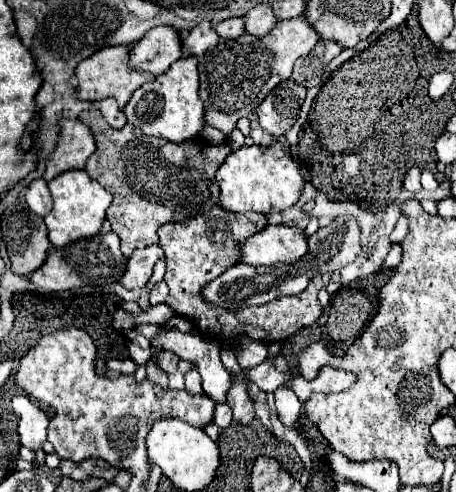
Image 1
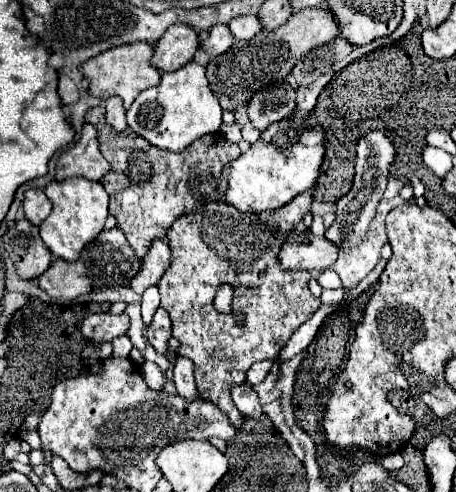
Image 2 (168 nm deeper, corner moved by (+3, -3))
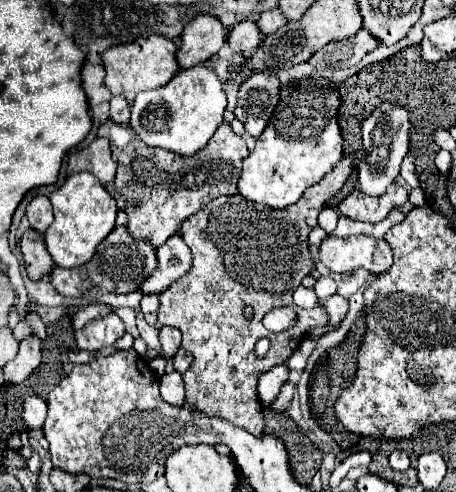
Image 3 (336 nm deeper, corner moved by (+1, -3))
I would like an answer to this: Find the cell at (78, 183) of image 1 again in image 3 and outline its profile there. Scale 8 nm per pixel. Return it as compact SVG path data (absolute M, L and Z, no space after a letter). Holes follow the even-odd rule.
M77 172L71 174L61 188L53 190L49 194L49 200L53 204L55 220L45 232L45 246L53 256L55 264L61 268L77 268L89 262L91 256L95 254L97 244L115 226L115 216L117 216L115 198L105 192L103 184L93 174Z

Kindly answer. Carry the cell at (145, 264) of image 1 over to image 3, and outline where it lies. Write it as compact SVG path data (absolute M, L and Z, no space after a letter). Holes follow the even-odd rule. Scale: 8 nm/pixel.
M175 234L157 248L157 260L159 260L157 268L141 284L143 294L161 294L179 276L183 276L187 268L191 268L191 250L183 242L183 238Z

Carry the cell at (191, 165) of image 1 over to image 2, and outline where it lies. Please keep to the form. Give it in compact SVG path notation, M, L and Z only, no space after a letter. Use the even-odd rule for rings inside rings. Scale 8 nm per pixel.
M103 106L91 108L85 114L85 122L91 122L97 128L101 154L111 164L111 172L101 178L101 184L109 194L109 214L117 218L117 228L123 230L139 258L147 254L155 238L165 238L167 230L179 216L197 212L203 204L223 198L227 180L221 170L241 154L239 146L221 134L203 136L177 154L159 150L131 128L125 128L123 132L113 130L105 122Z

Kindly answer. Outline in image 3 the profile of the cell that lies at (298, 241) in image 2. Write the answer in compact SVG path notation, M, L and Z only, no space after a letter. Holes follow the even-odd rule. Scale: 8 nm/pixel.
M369 236L351 238L323 238L319 246L319 260L331 272L351 272L353 268L367 268L373 274L381 274L393 264L393 252L385 240L375 240Z

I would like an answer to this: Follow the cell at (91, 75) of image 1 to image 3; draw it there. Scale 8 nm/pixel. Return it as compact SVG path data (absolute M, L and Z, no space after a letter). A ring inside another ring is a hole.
M149 36L149 38L139 38L131 44L121 44L115 48L109 48L103 52L103 66L105 66L105 86L109 88L111 94L121 94L125 100L131 104L141 90L153 90L159 86L165 86L175 72L179 70L179 64L175 60L175 50L177 46L163 38L163 36Z

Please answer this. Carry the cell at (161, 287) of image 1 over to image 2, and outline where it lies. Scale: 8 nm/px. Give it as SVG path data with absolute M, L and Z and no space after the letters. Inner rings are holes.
M157 308L155 316L153 316L153 322L147 328L147 340L149 340L149 344L159 354L163 354L169 360L173 360L175 354L169 352L169 344L167 344L169 338L171 338L171 320L169 320L169 314L163 308Z

